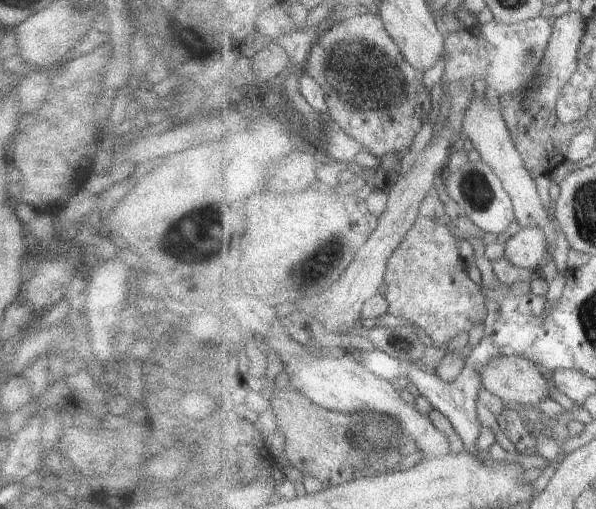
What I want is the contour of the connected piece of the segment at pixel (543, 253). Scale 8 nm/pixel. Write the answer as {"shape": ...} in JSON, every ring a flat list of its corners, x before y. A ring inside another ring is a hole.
{"shape":[[522,228,507,241,505,257,515,266,539,271,549,253,549,240,540,228]]}

